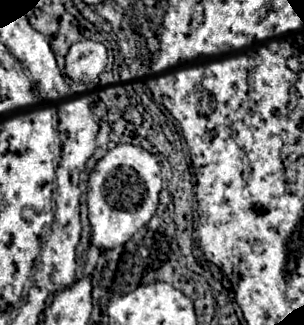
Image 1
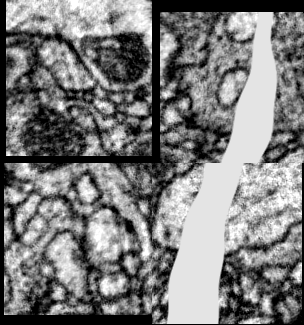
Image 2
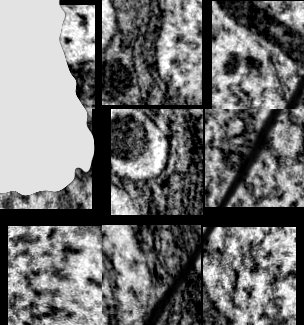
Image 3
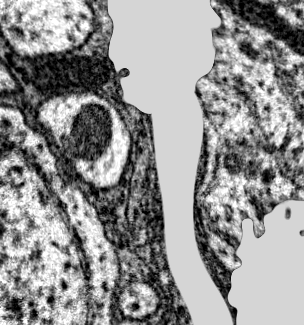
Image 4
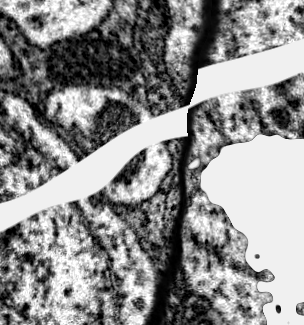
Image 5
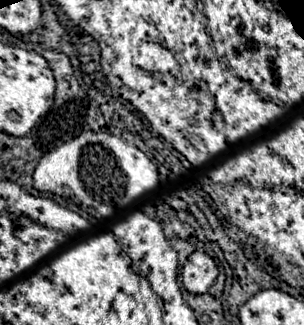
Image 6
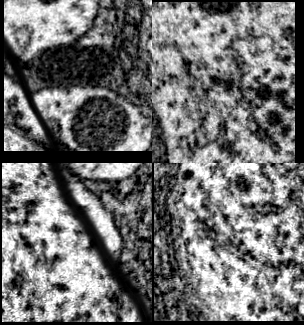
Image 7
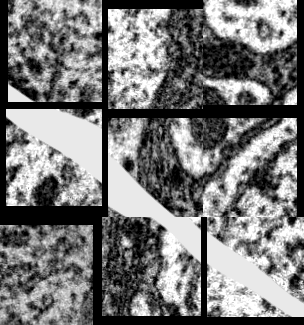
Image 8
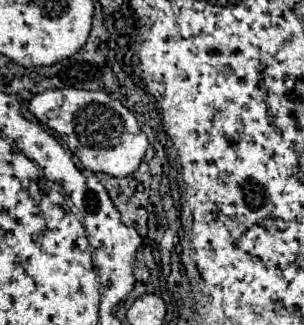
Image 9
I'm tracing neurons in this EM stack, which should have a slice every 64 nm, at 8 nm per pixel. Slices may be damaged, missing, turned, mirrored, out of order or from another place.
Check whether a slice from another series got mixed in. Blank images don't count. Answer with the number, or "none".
2

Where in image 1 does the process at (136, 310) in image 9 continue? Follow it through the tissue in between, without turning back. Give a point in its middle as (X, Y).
(86, 60)

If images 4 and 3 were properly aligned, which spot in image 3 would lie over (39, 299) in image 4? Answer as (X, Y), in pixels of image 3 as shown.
(59, 309)

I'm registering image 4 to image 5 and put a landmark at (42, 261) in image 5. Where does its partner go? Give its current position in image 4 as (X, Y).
(9, 228)

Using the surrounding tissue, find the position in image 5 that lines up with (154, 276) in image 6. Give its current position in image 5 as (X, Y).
(125, 304)

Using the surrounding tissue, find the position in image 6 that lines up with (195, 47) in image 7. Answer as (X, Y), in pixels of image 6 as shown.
(171, 32)

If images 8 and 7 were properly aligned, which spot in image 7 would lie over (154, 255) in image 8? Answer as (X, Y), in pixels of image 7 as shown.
(126, 256)

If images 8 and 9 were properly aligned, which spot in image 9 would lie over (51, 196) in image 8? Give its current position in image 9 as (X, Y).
(248, 194)

